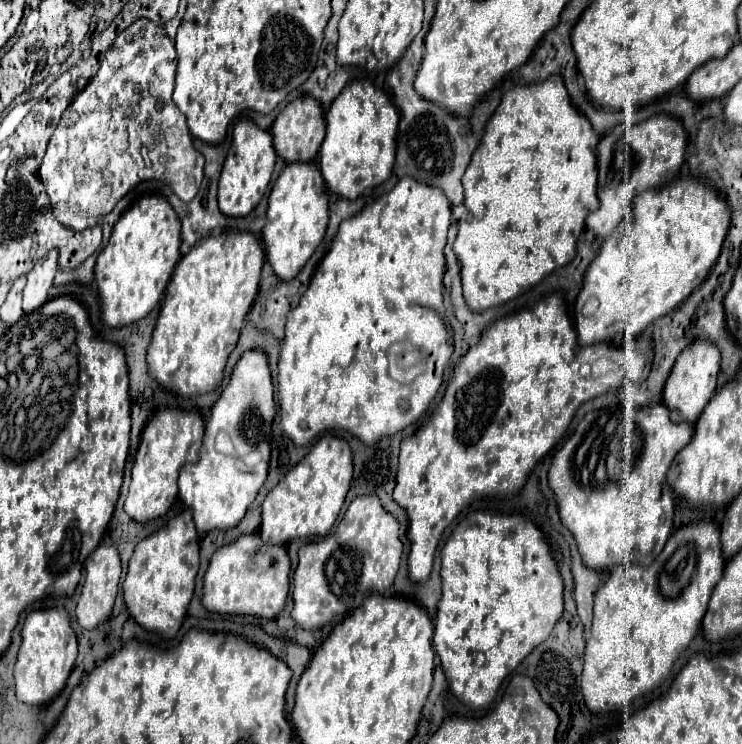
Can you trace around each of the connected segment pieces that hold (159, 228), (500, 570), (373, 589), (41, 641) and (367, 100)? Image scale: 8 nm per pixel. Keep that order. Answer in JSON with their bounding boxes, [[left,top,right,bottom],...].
[[95,195,181,327],[433,511,563,709],[291,497,401,629],[15,607,77,705],[319,79,399,199]]

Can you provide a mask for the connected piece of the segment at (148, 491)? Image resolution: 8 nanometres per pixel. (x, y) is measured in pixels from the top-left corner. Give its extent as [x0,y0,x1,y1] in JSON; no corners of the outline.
[123,407,205,523]

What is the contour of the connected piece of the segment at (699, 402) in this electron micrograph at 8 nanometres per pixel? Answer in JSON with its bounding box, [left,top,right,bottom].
[663,341,721,423]

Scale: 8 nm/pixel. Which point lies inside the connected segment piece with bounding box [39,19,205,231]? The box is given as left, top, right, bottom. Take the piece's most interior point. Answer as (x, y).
(123, 128)

